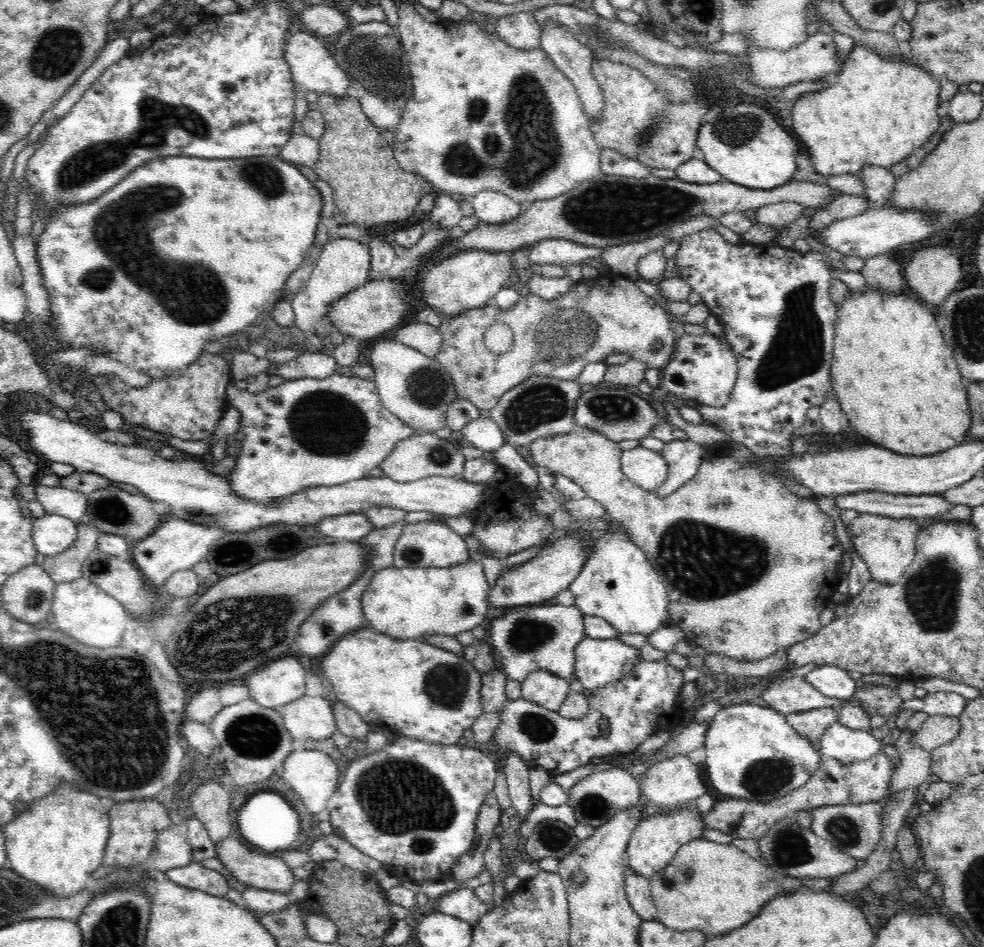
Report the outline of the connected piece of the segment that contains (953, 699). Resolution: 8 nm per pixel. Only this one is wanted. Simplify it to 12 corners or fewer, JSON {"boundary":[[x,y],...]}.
{"boundary":[[956,692],[928,693],[902,702],[910,710],[959,717],[968,699]]}

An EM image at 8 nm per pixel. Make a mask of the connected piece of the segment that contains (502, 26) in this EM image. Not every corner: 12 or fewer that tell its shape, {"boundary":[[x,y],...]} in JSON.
{"boundary":[[534,11],[501,17],[492,29],[512,48],[541,48]]}

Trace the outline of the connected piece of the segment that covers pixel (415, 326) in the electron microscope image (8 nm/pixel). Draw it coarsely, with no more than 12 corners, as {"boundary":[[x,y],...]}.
{"boundary":[[414,322],[396,329],[396,341],[434,358],[440,330]]}

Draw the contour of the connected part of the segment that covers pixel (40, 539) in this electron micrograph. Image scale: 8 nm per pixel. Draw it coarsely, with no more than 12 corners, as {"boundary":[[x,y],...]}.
{"boundary":[[46,513],[33,522],[37,552],[56,556],[76,540],[77,522]]}

